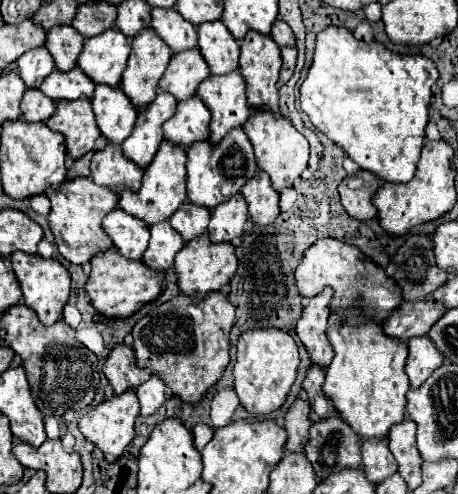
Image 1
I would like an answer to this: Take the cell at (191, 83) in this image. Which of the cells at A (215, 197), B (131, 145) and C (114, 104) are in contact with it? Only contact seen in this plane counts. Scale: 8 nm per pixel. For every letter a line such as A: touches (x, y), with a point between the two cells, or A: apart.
A: apart
B: touches (169, 94)
C: apart

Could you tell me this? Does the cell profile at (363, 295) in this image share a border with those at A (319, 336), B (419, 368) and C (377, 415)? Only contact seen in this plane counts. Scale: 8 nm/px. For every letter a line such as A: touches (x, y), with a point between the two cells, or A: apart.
A: touches (330, 300)
B: apart
C: touches (374, 322)

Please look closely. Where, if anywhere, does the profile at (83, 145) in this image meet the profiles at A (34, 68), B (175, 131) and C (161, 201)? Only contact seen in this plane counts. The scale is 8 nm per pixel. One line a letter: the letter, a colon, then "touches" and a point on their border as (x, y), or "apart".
A: apart
B: apart
C: apart

